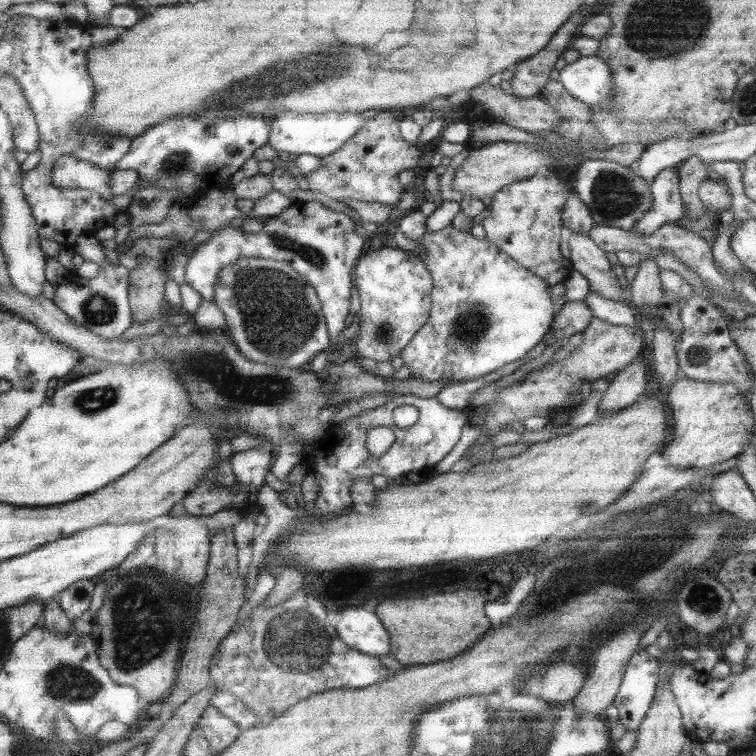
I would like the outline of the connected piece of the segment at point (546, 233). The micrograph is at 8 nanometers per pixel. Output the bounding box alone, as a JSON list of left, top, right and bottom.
[482,172,573,285]

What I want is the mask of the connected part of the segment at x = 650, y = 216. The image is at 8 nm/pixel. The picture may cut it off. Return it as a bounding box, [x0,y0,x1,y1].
[632,167,687,236]

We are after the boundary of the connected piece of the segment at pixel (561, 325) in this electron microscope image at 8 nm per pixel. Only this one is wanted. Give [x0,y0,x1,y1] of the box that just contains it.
[541,300,594,347]

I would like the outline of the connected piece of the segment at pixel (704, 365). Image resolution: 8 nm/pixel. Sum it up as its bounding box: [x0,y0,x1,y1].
[674,293,754,397]

